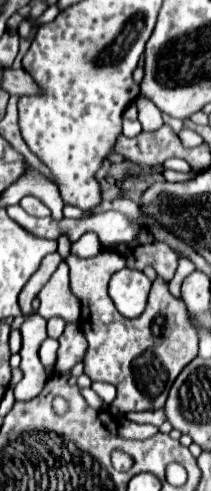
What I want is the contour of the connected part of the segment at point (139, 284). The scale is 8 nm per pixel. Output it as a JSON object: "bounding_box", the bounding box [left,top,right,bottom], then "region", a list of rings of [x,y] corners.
{"bounding_box":[114,268,151,318],"region":[[[122,268],[114,274],[114,280],[120,280],[120,314],[126,318],[140,316],[146,308],[151,281],[132,268]]]}

